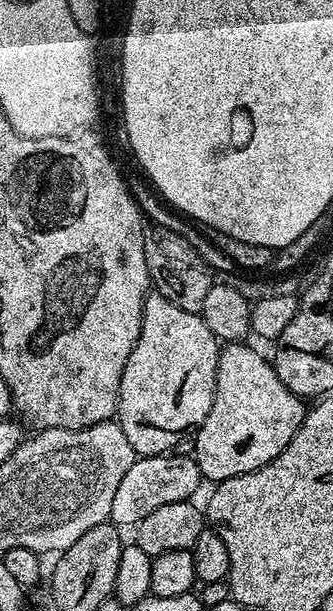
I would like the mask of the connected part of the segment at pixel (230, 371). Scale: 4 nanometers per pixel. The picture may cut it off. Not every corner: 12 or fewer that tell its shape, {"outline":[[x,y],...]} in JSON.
{"outline":[[221,347],[192,440],[210,484],[279,457],[305,419],[272,362]]}

